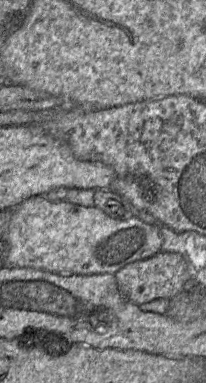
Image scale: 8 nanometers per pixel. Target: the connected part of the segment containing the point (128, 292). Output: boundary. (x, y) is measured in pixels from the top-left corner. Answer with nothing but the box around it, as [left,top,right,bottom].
[114,251,189,305]

